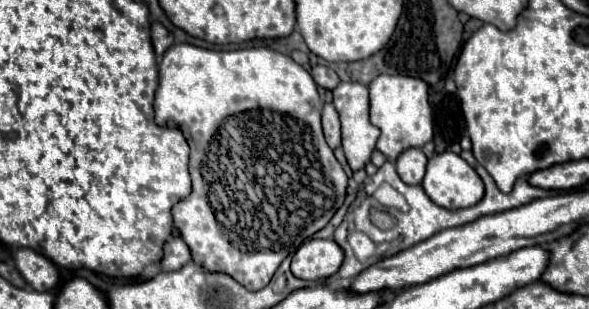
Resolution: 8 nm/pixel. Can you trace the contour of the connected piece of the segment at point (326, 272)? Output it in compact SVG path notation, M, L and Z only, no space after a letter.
M309 240L297 248L291 272L301 280L321 280L333 276L343 262L343 250L333 240Z

